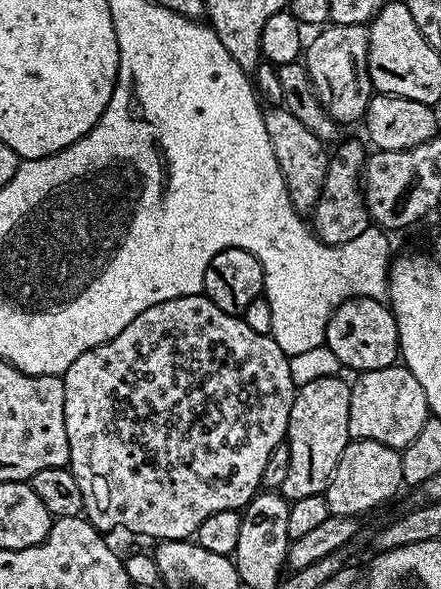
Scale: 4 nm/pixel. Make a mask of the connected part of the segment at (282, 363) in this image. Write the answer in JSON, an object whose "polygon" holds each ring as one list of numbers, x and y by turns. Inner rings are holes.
{"polygon":[[203,293,154,304,146,308,146,312,134,316,134,320,130,320,130,324,126,324,118,336,82,352,82,356,70,364,62,377,66,440,70,444,68,466,78,480,78,488,82,488,84,514,88,521,101,532,129,530,132,534,145,534,155,540,178,542,191,539,202,520,214,512,243,511,249,500,261,489,262,471,266,468,266,460,270,460,270,452,274,452,274,448,285,441,288,432,290,408,298,389,294,380,290,380,288,359,289,355,278,348,271,334,254,332,254,328,250,328,243,317,222,312,222,308,218,308,218,304,211,302]]}

